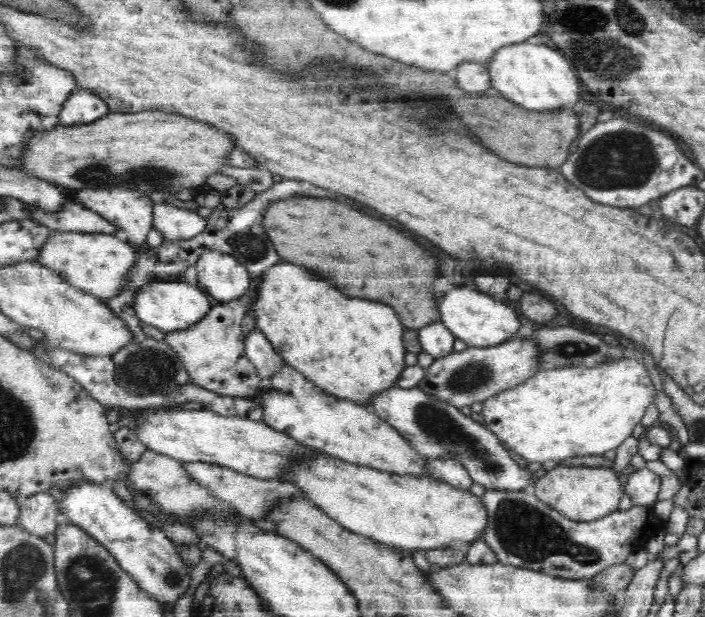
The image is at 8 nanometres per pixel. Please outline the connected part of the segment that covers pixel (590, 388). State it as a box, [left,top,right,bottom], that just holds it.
[482,358,656,463]

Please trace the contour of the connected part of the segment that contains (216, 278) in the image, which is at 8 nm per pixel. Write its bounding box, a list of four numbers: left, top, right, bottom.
[194,251,252,303]

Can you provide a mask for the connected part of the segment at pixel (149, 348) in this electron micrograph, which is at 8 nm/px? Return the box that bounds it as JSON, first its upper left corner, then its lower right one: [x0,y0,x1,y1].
[104,290,194,397]

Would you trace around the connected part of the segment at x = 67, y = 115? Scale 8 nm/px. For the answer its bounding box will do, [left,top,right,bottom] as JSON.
[60,88,109,124]

